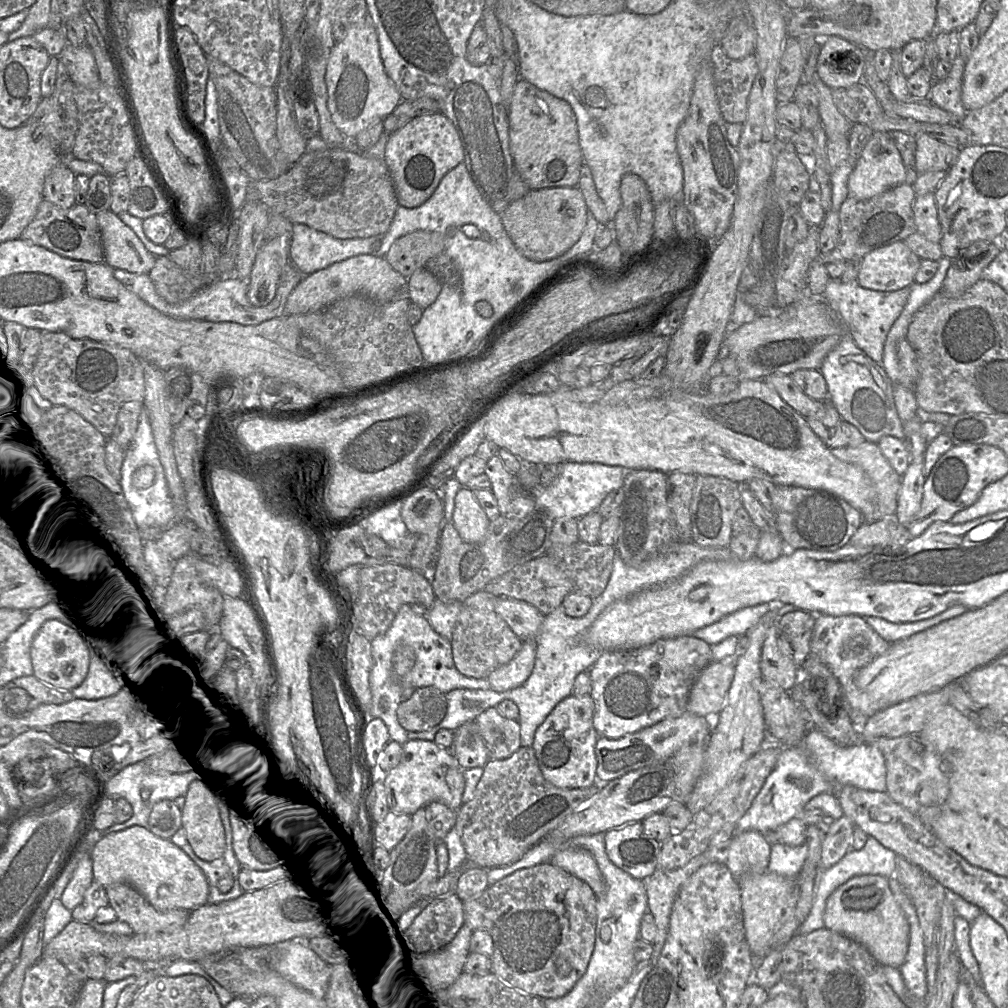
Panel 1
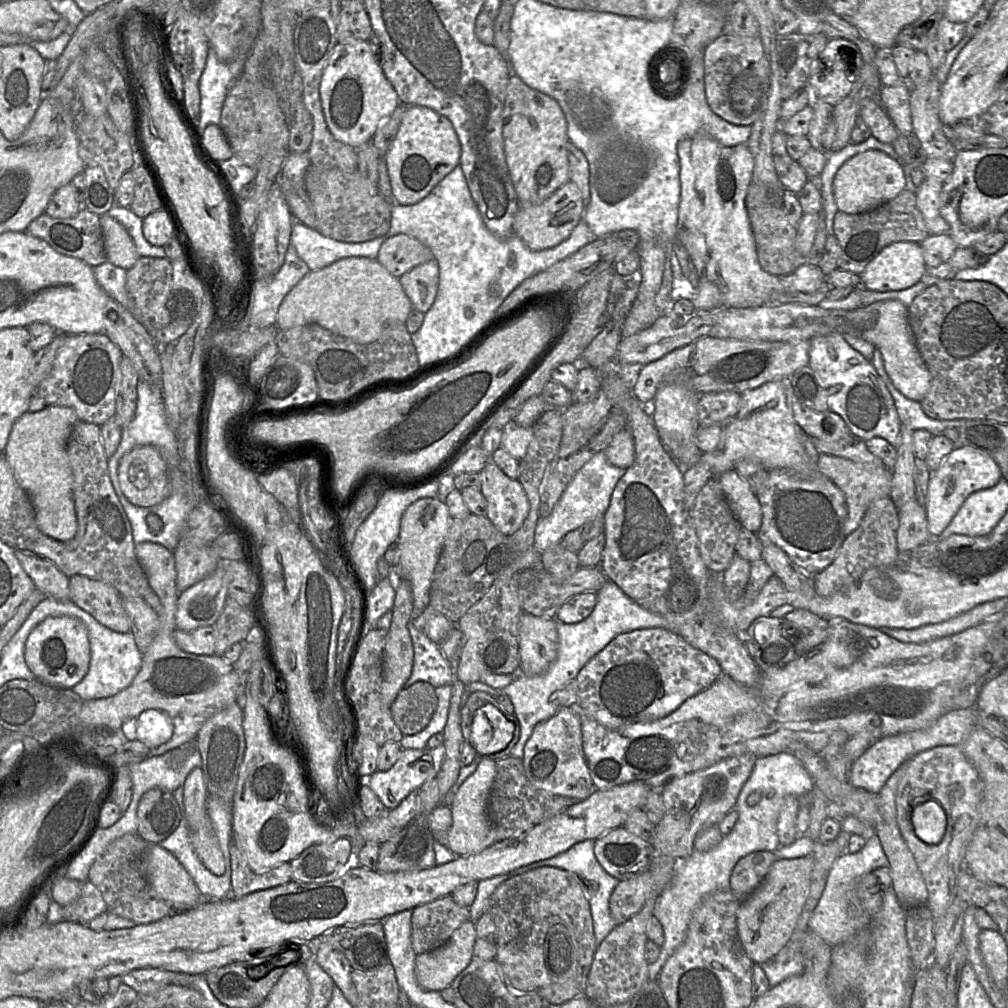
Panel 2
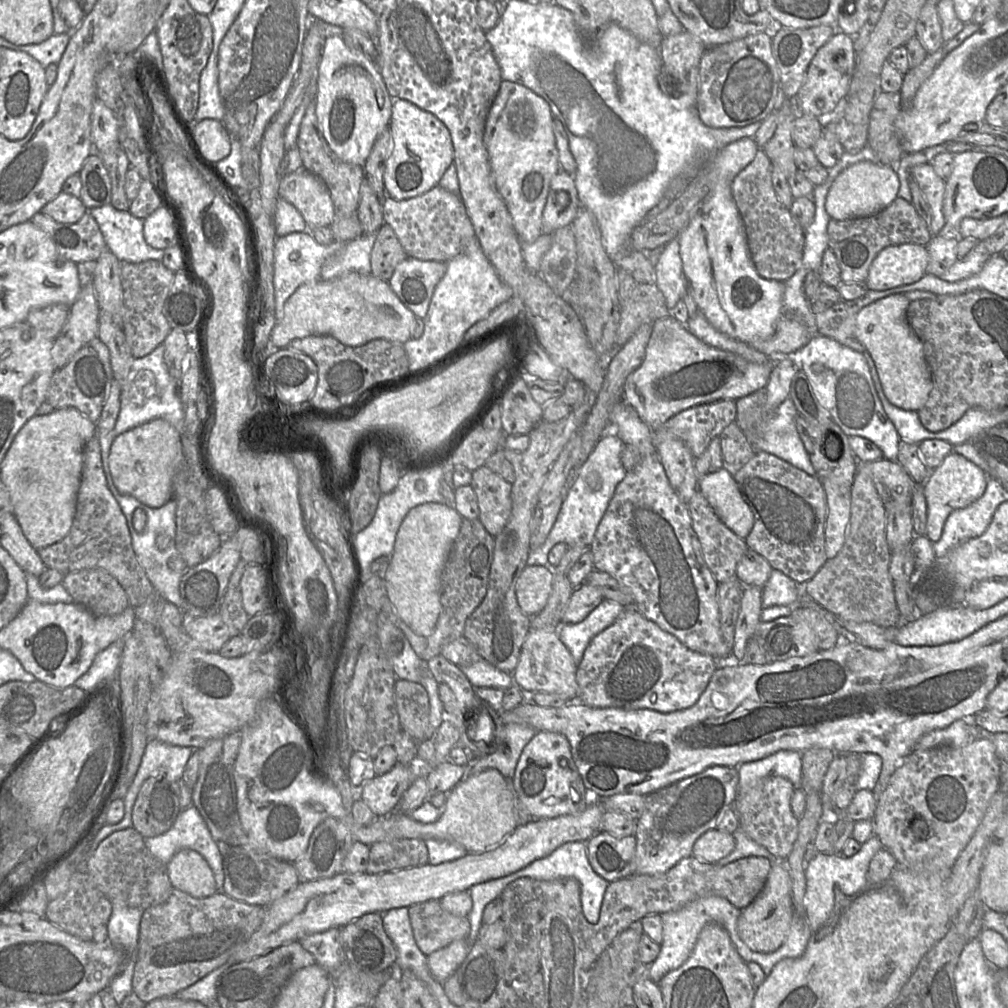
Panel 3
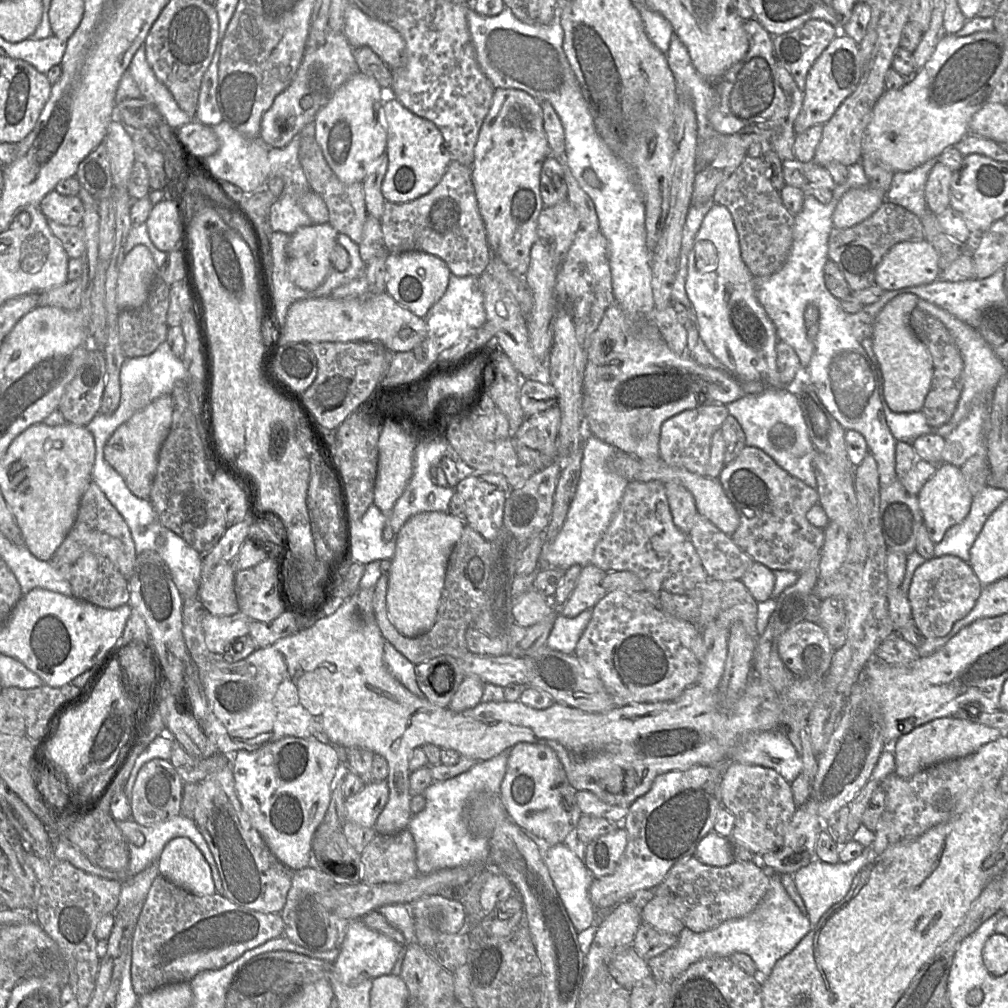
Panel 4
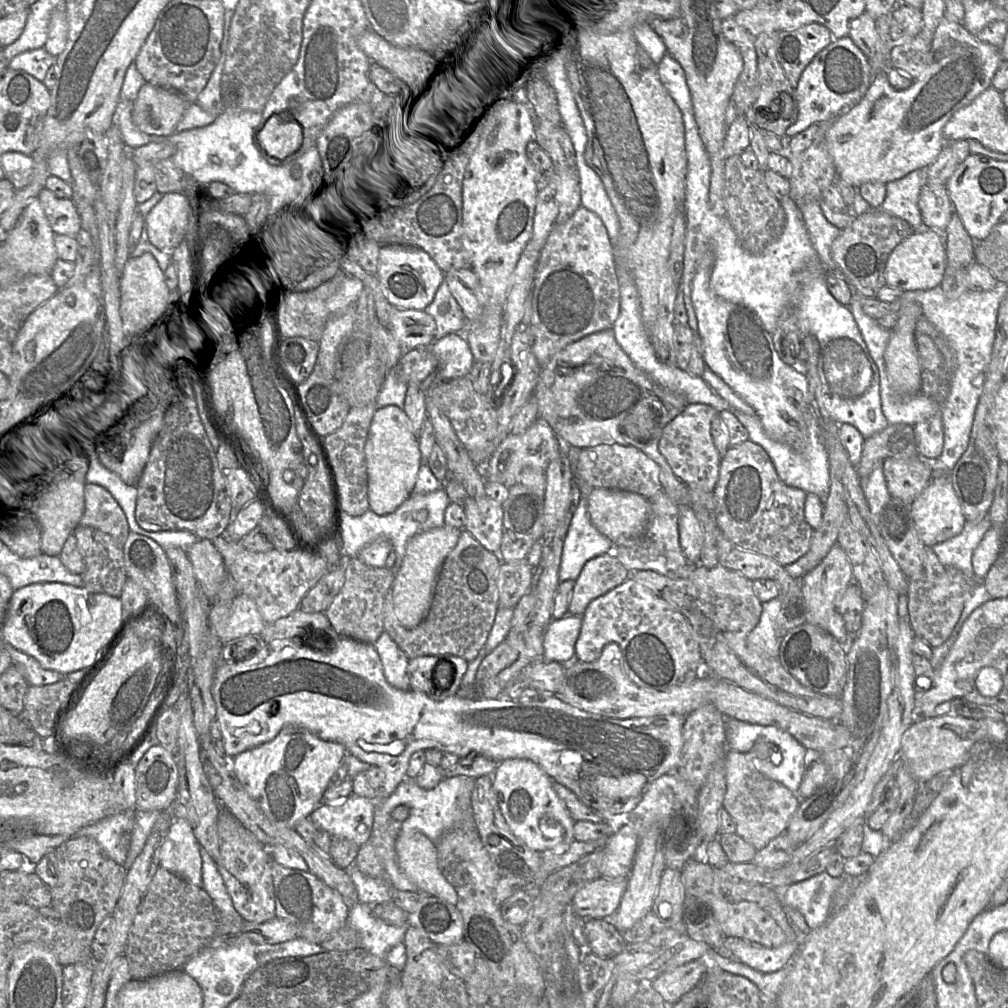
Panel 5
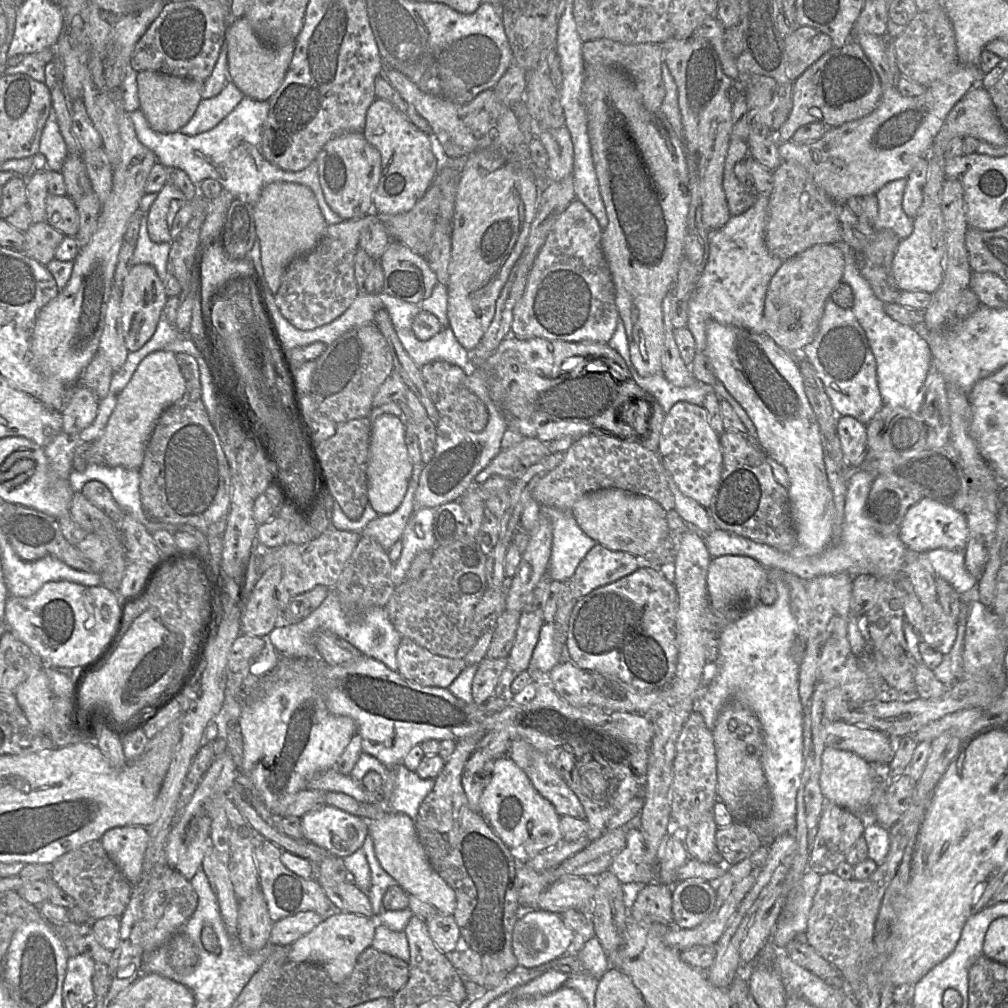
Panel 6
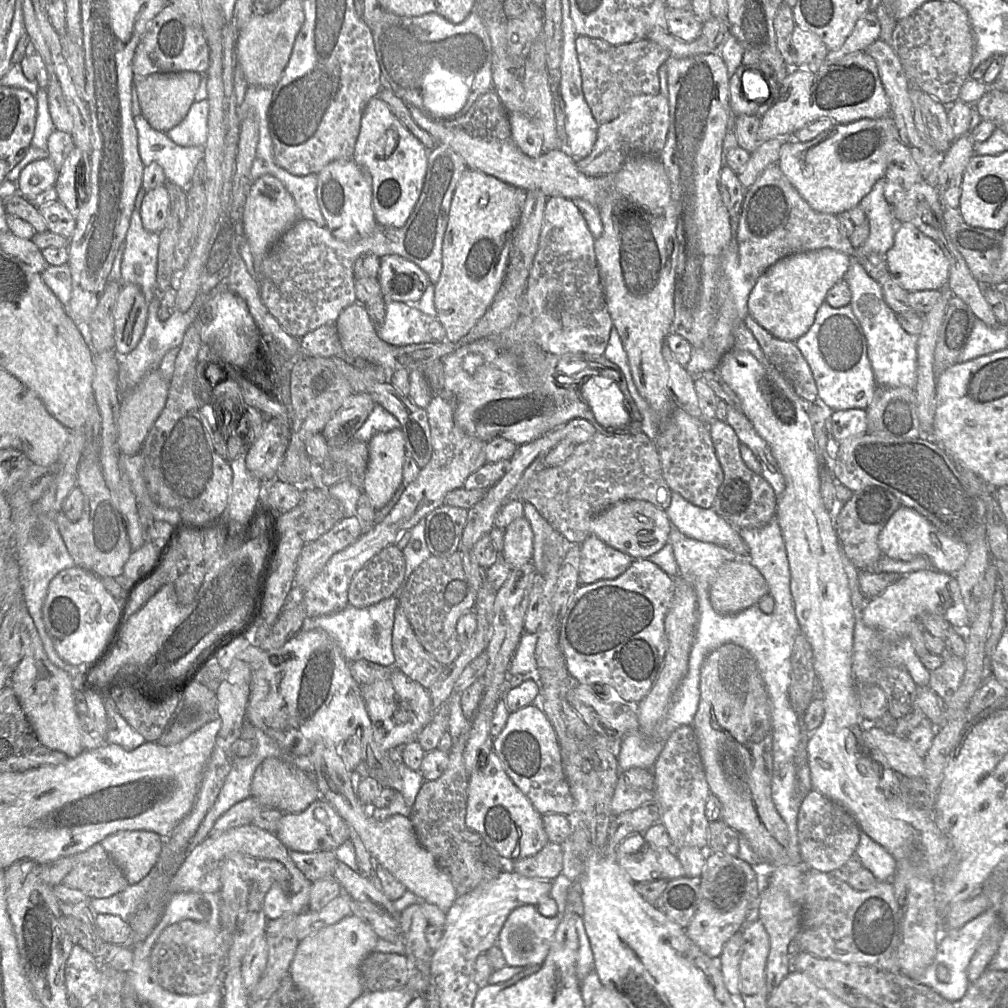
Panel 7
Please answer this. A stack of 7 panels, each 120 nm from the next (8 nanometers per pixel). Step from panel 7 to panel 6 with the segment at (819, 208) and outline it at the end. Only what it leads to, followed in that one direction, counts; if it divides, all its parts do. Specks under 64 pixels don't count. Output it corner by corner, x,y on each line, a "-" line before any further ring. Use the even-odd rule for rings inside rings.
888,32
881,37
888,67
885,81
881,83
880,103
872,113
831,127
824,136
810,144
797,144
792,139
778,144
783,161
801,164
835,202
875,194
888,182
906,178
917,159
930,152
953,107
982,80
979,67
959,64
949,76
927,87
922,95
905,97
897,88
900,73
894,42
895,38

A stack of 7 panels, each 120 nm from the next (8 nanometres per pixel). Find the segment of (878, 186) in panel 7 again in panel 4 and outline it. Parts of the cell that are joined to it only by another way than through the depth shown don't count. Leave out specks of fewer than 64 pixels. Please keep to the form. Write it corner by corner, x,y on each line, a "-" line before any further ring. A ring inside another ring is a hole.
935,157
911,171
894,172
886,201
902,206
921,218
928,210
925,199
927,177
938,161
939,158

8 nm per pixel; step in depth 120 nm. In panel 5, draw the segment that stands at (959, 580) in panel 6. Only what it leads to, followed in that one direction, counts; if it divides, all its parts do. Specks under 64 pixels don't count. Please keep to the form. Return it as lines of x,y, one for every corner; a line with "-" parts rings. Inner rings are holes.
989,517
978,523
966,521
959,534
934,545
932,550
944,567
953,566
967,578
975,579
972,555
991,527
992,523

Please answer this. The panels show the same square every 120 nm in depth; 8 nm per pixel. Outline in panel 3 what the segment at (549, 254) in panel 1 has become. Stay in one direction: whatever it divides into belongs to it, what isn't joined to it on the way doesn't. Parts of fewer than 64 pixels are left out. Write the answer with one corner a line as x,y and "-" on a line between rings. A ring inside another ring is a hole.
560,169
550,182
542,213
542,234
571,226
579,206
573,175

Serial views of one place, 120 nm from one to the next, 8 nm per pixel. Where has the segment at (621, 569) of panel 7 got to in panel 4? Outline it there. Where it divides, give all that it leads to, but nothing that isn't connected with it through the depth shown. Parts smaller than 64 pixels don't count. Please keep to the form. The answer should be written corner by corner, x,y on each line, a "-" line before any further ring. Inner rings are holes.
594,564
582,567
576,586
565,605
558,609
559,613
573,618
585,610
592,610
608,593
604,587
606,574

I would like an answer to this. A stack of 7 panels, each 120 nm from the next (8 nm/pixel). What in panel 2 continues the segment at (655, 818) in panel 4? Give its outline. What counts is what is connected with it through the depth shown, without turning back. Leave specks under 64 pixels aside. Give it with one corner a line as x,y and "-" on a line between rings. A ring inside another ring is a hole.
742,754
727,757
717,763
677,777
661,787
661,796
666,807
665,814
656,824
650,840
656,855
667,855
682,861
695,851
698,833
705,827
719,824
735,807
745,782
752,773
757,756

